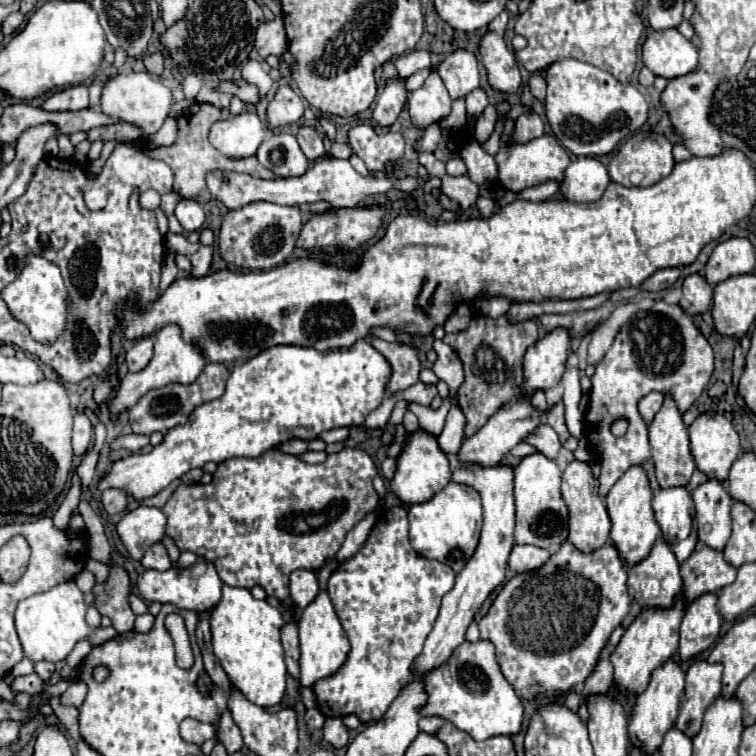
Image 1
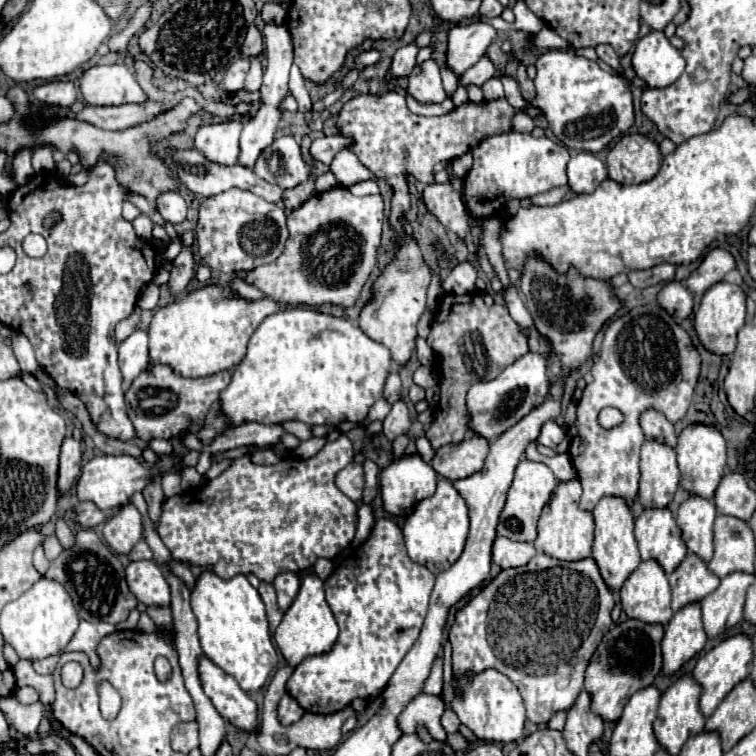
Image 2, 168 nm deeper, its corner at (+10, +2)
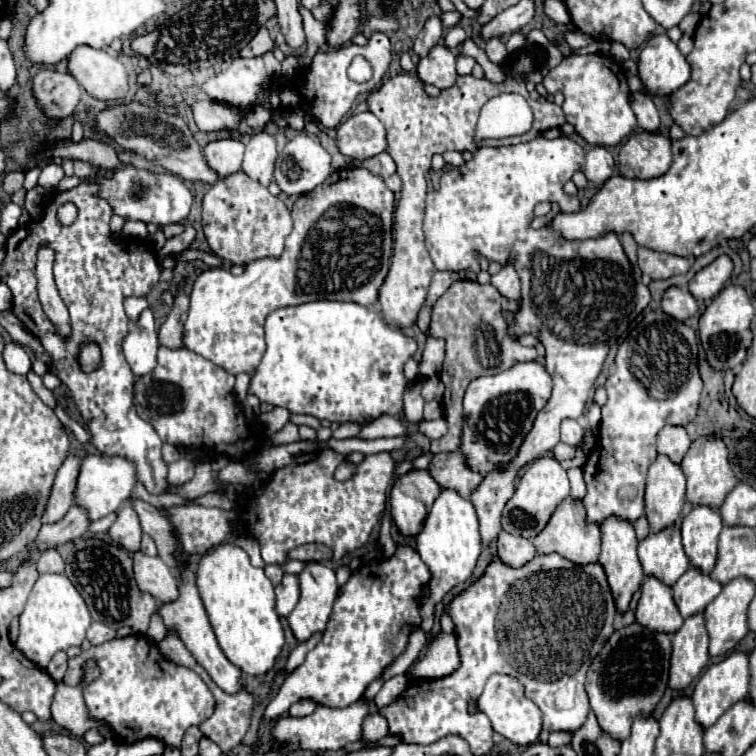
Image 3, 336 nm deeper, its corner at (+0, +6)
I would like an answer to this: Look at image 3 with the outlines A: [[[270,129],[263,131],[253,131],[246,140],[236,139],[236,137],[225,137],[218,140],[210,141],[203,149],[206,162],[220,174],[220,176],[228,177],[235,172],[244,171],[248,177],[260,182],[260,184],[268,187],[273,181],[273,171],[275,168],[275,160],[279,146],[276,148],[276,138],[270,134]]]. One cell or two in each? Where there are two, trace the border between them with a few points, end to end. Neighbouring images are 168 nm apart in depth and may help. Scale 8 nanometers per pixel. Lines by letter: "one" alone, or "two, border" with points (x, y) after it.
A: two, border (246, 140), (240, 164), (241, 170)

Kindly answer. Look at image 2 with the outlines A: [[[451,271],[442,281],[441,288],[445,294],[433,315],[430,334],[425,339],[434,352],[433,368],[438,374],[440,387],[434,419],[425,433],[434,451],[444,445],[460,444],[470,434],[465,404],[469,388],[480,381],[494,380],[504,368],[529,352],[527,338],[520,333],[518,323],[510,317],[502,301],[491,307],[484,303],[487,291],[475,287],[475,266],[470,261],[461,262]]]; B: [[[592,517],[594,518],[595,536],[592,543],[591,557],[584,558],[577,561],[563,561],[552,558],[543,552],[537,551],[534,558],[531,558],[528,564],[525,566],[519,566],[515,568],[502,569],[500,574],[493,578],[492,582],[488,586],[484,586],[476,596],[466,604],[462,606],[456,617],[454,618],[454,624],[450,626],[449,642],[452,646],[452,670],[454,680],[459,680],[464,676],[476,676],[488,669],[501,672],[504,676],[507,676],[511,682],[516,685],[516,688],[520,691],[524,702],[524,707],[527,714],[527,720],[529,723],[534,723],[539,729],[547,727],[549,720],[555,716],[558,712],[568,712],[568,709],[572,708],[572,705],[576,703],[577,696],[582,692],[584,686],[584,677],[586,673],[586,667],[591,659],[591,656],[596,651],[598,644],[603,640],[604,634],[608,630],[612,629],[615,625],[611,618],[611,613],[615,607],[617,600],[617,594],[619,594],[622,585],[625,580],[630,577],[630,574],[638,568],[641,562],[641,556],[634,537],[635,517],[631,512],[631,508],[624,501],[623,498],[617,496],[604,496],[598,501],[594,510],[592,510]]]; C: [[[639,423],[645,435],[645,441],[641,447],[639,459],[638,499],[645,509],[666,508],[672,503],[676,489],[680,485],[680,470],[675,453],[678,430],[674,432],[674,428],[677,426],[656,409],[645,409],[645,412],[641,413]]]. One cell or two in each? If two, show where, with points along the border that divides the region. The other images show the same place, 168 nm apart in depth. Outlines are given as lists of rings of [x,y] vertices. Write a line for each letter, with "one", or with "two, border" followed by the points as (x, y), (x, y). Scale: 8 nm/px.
A: two, border (476, 290), (460, 294), (445, 293)
B: two, border (591, 556), (599, 569), (603, 582), (616, 595)
C: two, border (645, 440), (658, 440), (674, 449)

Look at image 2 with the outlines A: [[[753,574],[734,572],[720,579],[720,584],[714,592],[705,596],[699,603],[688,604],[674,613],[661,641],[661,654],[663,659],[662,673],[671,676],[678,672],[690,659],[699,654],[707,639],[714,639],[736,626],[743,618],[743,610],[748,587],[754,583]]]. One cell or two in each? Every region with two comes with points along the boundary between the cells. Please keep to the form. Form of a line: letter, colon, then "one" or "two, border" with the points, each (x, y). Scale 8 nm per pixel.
A: two, border (699, 603), (701, 622), (707, 638)

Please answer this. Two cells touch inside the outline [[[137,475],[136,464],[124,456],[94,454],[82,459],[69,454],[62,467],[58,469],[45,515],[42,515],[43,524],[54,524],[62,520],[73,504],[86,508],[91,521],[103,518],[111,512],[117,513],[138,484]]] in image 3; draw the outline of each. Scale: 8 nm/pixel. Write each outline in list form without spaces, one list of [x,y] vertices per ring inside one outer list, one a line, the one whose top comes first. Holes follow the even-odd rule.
[[[69,454],[62,467],[58,469],[45,515],[42,515],[43,524],[54,524],[62,520],[70,507],[75,504],[74,497],[82,460],[74,454]]]
[[[94,454],[85,456],[82,460],[81,472],[78,475],[77,487],[74,497],[75,504],[86,508],[91,521],[117,513],[127,499],[131,497],[136,484],[138,484],[138,469],[134,462],[124,456],[108,456]]]

